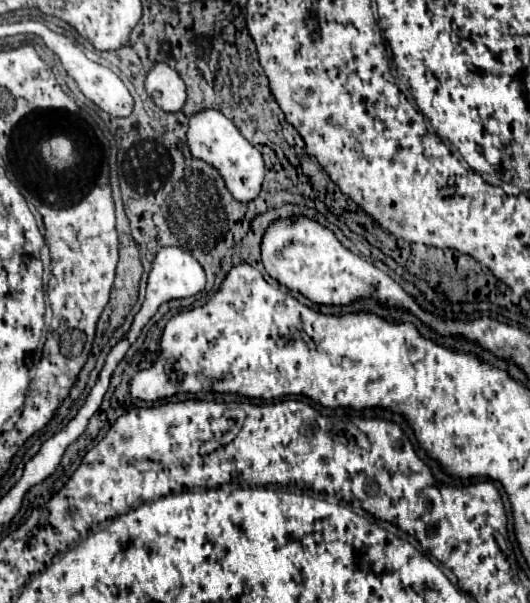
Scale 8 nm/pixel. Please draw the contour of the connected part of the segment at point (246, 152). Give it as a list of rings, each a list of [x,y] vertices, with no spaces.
[[[209,108],[209,110],[195,112],[189,118],[187,146],[195,158],[211,164],[221,172],[227,190],[233,194],[237,202],[251,202],[259,196],[261,182],[263,182],[263,158],[259,150],[241,136],[235,124],[221,110]]]

